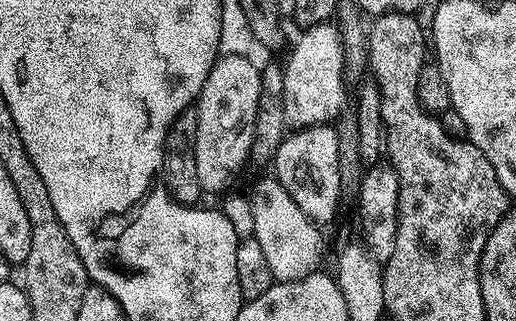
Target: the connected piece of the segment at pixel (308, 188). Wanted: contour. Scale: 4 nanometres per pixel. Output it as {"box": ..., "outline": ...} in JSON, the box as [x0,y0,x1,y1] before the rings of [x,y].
{"box":[273,124,341,227],"outline":[[[330,124],[288,132],[273,155],[274,161],[274,177],[311,221],[323,227],[326,221],[334,219],[335,211],[341,205],[341,178],[338,174],[338,137]]]}

